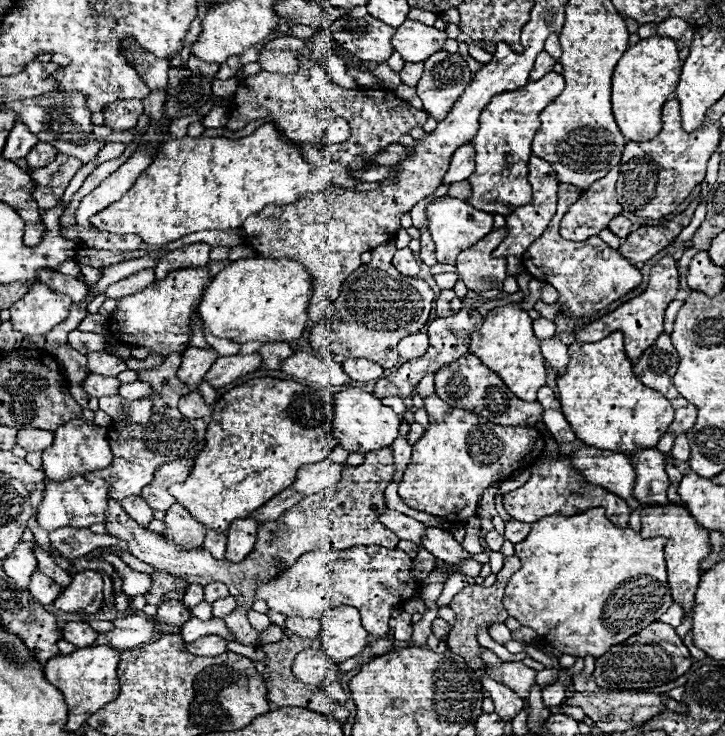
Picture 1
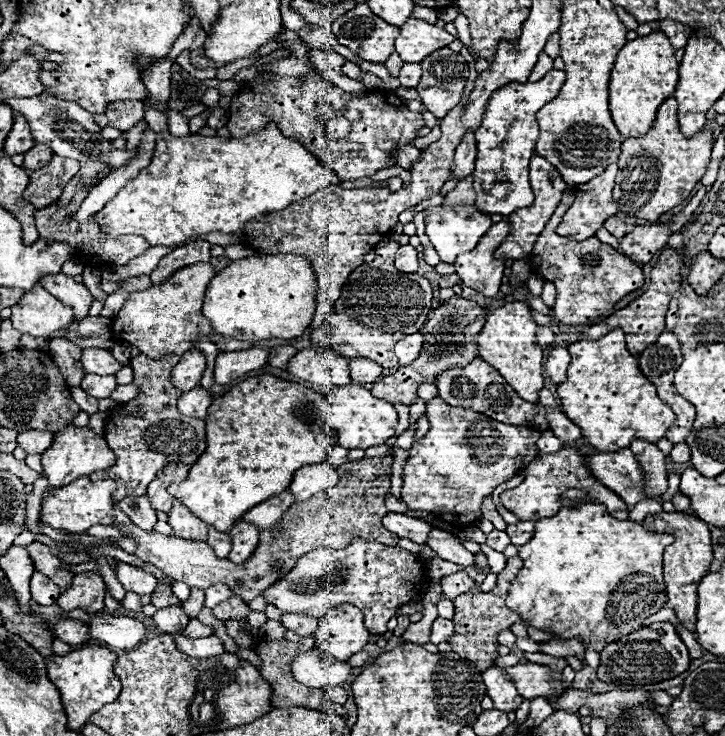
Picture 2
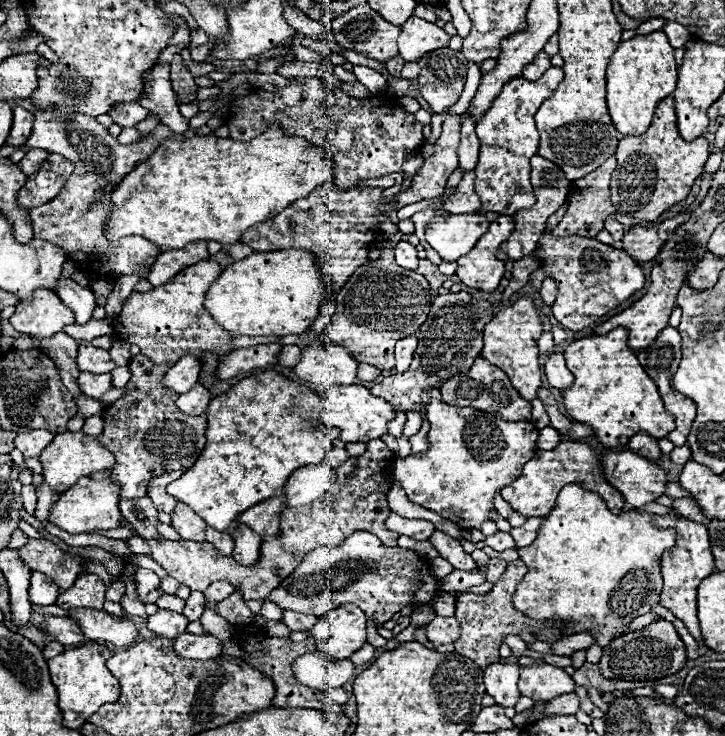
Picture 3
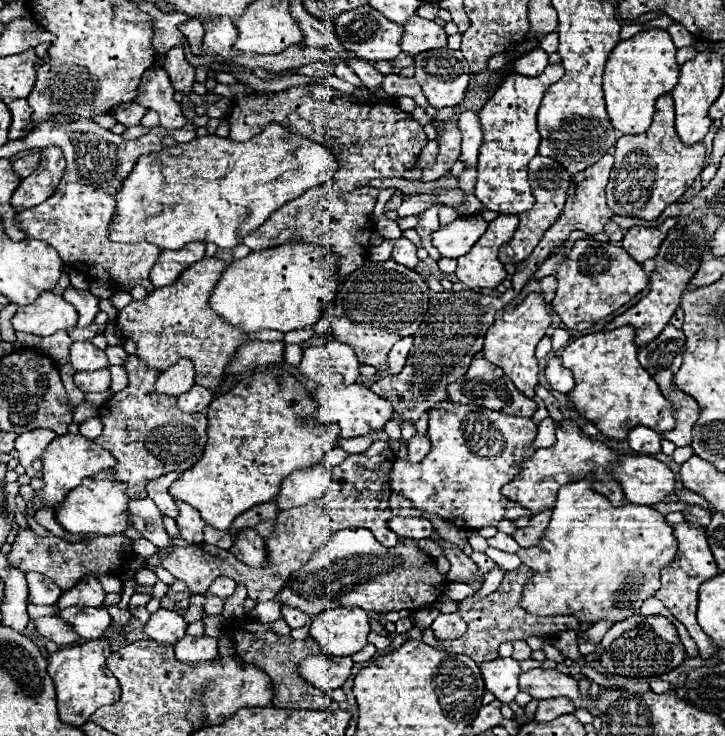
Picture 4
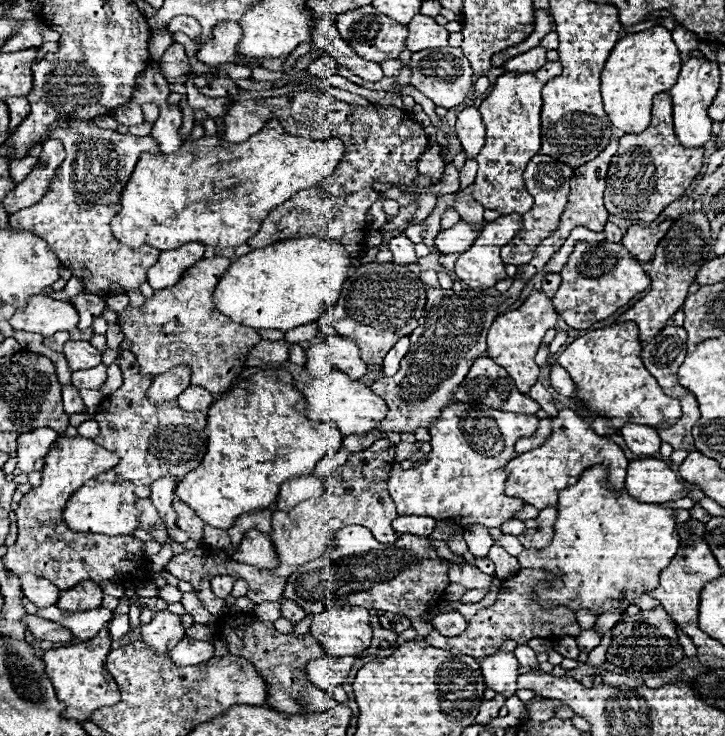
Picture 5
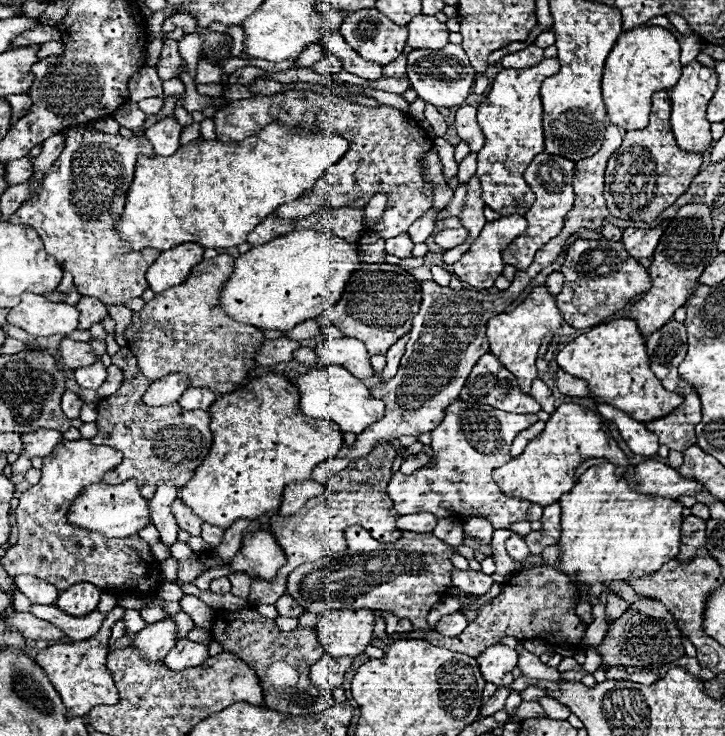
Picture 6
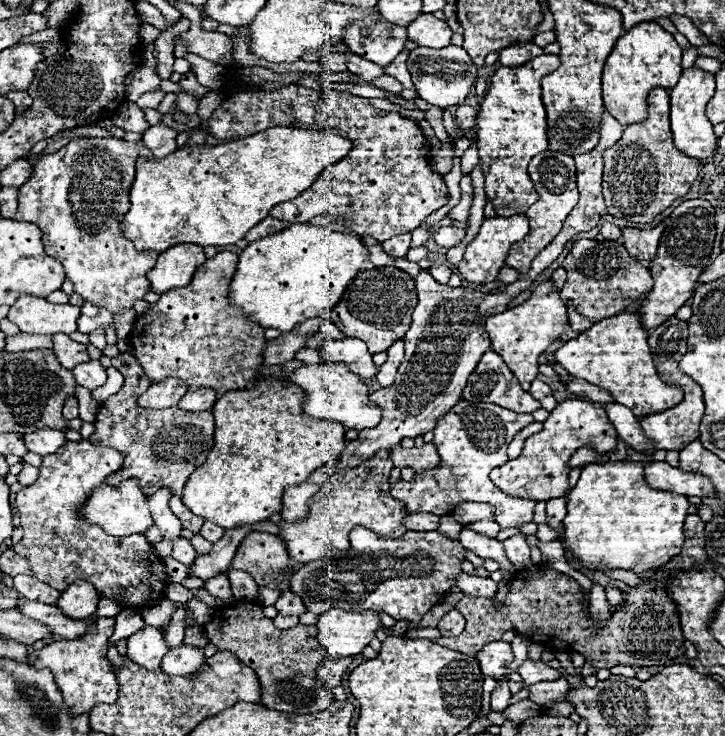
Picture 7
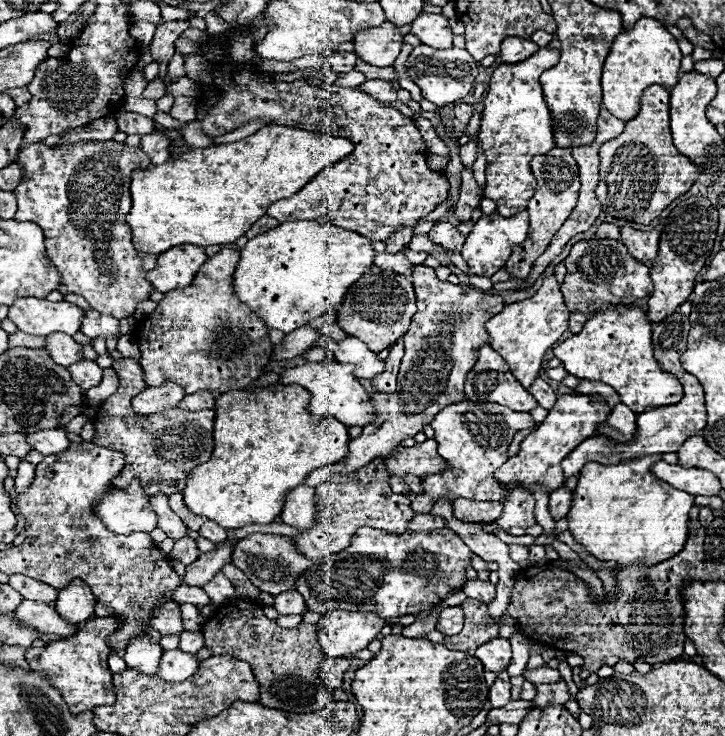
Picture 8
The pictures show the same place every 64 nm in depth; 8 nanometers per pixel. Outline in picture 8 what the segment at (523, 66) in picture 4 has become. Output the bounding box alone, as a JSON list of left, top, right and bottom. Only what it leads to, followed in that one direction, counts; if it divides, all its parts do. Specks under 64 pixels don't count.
[500,38,538,62]

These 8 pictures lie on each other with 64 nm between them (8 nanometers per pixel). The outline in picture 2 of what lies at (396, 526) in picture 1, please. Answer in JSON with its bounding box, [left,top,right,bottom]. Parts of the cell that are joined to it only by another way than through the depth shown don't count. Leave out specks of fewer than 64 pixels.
[382,512,432,544]

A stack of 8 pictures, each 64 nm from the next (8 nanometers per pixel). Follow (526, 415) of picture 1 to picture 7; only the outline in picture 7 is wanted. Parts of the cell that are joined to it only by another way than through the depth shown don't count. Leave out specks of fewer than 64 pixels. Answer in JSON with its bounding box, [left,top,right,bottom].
[462,350,540,412]

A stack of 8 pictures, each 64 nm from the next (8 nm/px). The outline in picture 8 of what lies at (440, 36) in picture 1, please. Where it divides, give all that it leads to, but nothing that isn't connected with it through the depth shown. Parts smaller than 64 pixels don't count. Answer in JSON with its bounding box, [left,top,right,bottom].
[412,14,452,50]

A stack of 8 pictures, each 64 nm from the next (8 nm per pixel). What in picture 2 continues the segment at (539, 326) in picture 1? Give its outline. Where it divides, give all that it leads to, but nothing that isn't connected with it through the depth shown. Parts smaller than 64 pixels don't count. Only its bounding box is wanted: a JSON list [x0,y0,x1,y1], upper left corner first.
[538,326,554,348]

